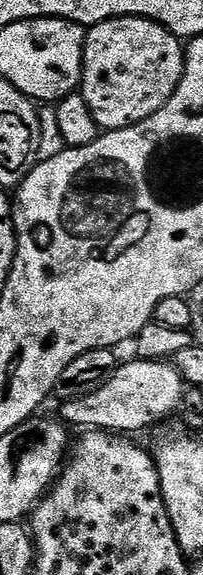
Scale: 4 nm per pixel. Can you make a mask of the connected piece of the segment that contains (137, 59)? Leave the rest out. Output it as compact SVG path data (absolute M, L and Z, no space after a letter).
M118 16L90 25L83 38L81 95L93 109L93 118L99 123L100 129L128 128L161 110L181 82L184 59L185 48L180 37L152 20L140 16Z

